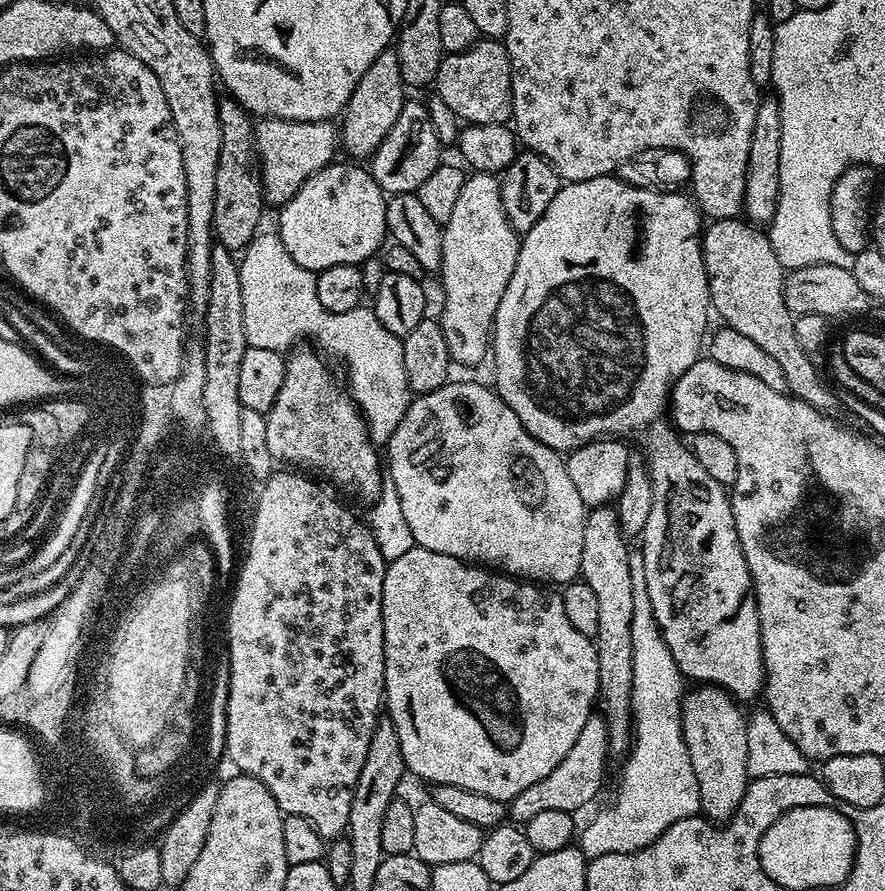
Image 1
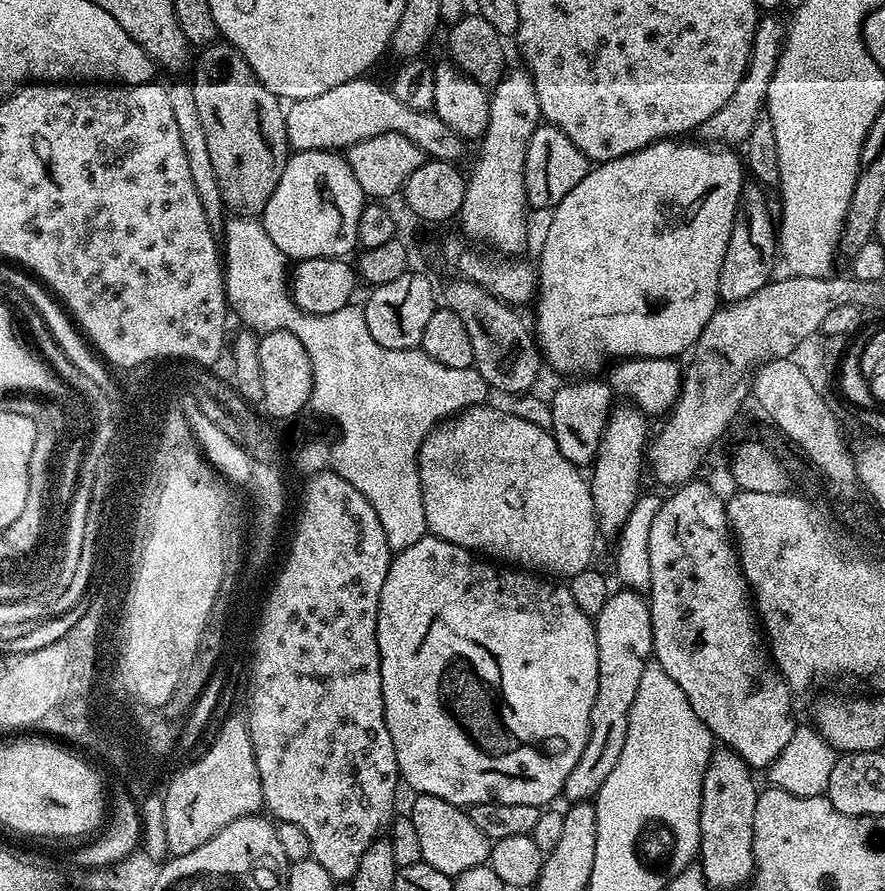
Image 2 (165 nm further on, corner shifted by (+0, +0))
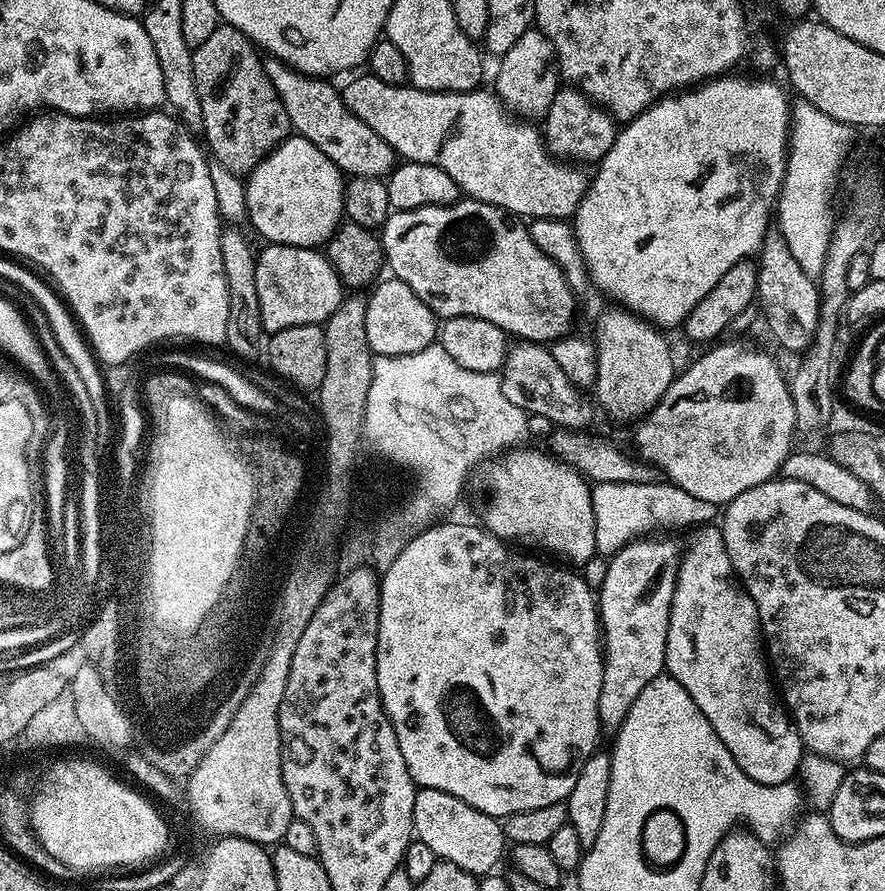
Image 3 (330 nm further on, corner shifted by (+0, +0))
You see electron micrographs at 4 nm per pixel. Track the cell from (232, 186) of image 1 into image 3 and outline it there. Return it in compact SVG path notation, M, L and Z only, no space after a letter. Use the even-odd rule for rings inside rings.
M221 23L220 28L214 30L214 34L206 38L206 42L202 42L202 46L192 49L192 57L194 86L198 86L198 102L202 102L202 135L208 139L207 151L212 160L222 162L222 166L226 166L226 170L230 170L235 176L247 177L264 161L264 157L276 145L288 139L293 131L290 118L286 114L286 106L282 106L282 98L278 98L266 74L261 53L256 45L246 38L246 34L242 34L242 30Z

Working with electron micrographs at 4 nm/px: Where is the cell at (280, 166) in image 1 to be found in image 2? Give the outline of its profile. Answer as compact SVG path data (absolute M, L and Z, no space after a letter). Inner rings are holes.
M369 78L351 80L342 82L342 86L334 86L330 90L325 90L323 94L318 94L314 98L302 98L301 100L291 101L287 105L284 117L286 118L286 138L288 139L289 149L305 152L306 150L322 150L323 152L335 152L337 150L347 150L353 148L358 142L378 138L378 134L402 134L410 138L424 152L425 157L434 160L459 161L459 156L463 154L466 148L465 141L460 139L442 118L438 118L435 112L419 112L410 110L410 106L398 102L394 98L391 87L375 84Z

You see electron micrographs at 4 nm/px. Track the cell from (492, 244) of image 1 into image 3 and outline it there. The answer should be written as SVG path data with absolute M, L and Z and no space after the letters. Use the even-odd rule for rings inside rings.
M529 28L506 54L499 57L496 68L496 85L494 91L497 98L509 112L520 118L543 118L548 115L550 102L554 102L554 94L562 86L560 68L556 64L554 46L542 35L540 29Z

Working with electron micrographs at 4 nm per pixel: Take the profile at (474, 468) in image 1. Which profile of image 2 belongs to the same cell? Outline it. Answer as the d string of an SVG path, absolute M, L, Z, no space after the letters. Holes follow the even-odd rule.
M491 403L477 404L475 408L468 408L465 412L459 412L457 416L449 416L447 420L436 425L432 432L422 442L420 447L420 485L422 486L422 506L426 506L426 522L431 535L442 538L446 542L454 542L454 546L469 548L474 554L484 558L491 558L496 562L503 562L508 566L515 566L520 570L531 570L536 574L551 574L556 578L570 578L582 570L593 567L592 555L596 552L596 515L594 514L594 502L592 490L577 465L572 464L564 457L562 450L554 442L551 431L540 428L530 422L523 421L511 410L503 412L500 408L491 408Z

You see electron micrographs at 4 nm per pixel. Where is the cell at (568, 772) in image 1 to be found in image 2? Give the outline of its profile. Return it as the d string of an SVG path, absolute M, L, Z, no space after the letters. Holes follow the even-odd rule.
M631 590L613 591L608 597L606 606L594 617L596 625L596 641L598 642L598 694L594 694L594 710L590 710L590 730L586 750L582 750L582 758L578 758L578 766L570 770L570 778L566 778L563 799L568 802L588 802L606 782L610 770L618 763L622 754L622 746L626 746L626 730L630 718L630 706L634 706L634 694L638 694L638 682L642 679L642 670L653 659L652 651L652 609L649 601L641 593Z

